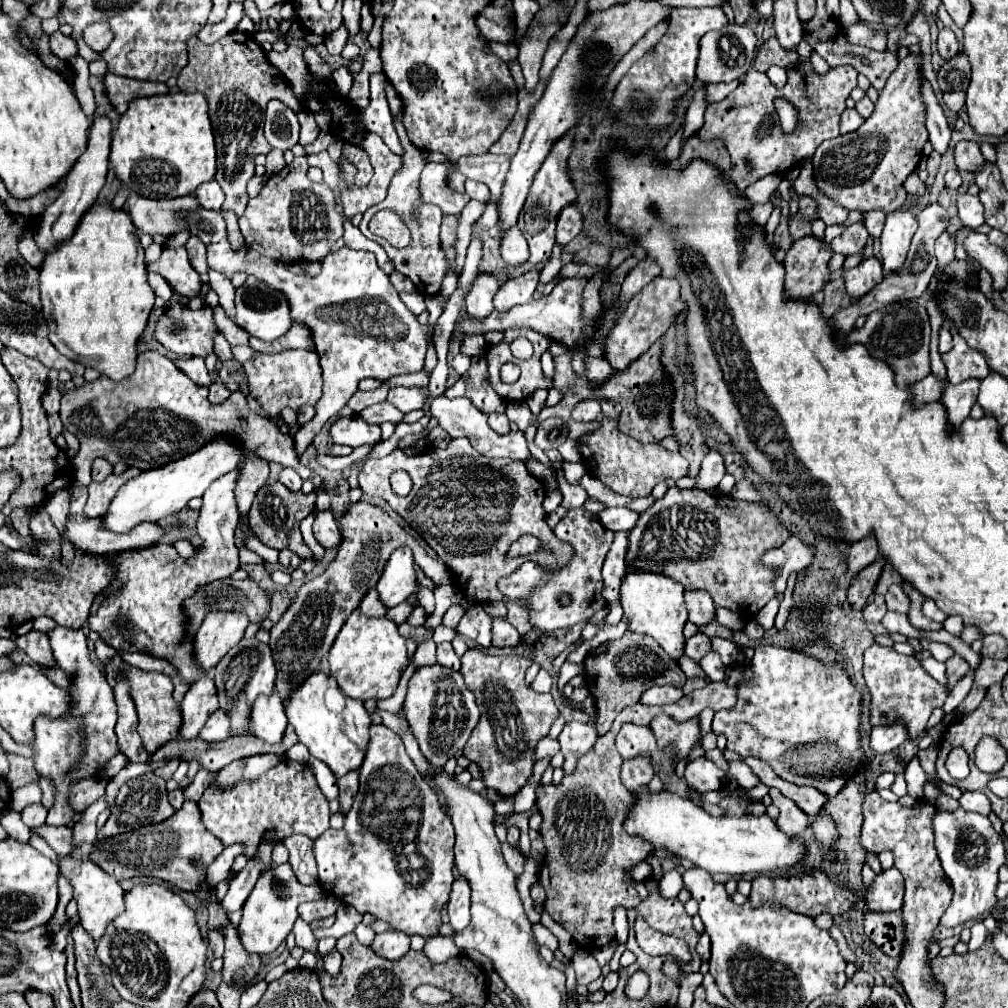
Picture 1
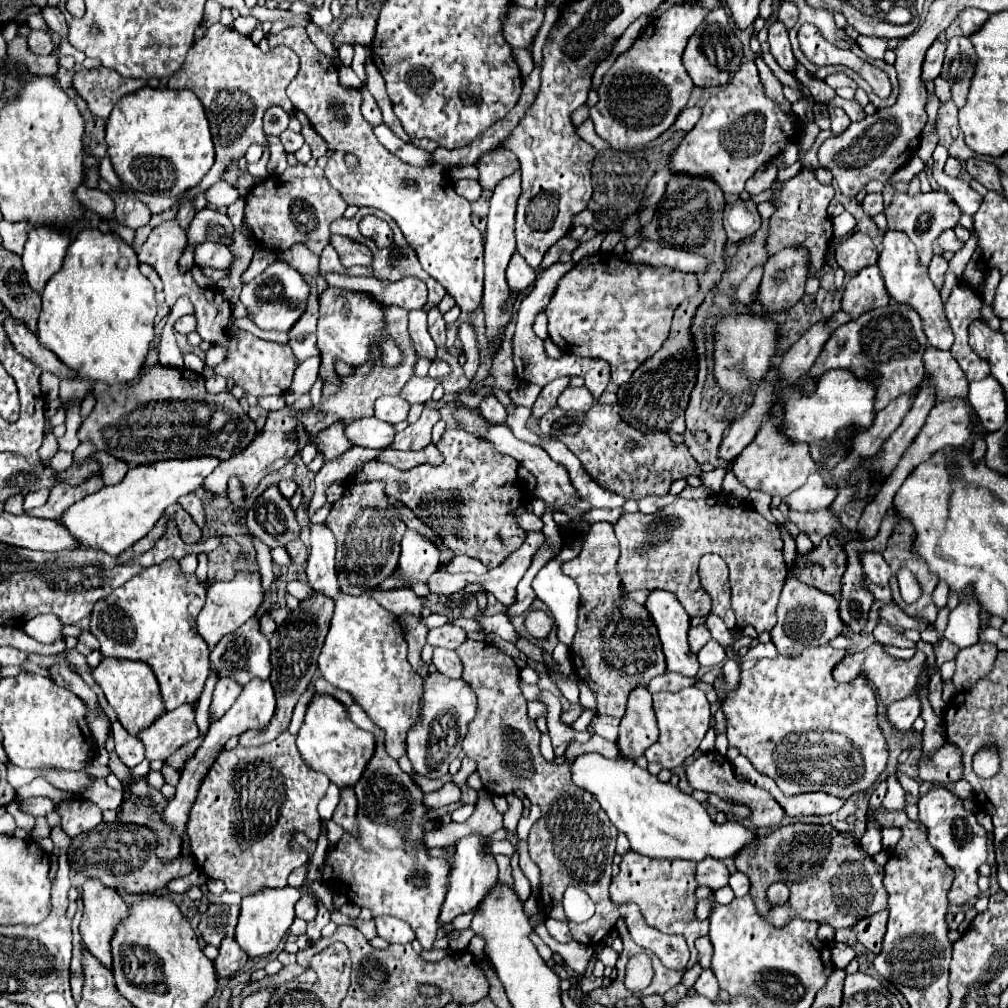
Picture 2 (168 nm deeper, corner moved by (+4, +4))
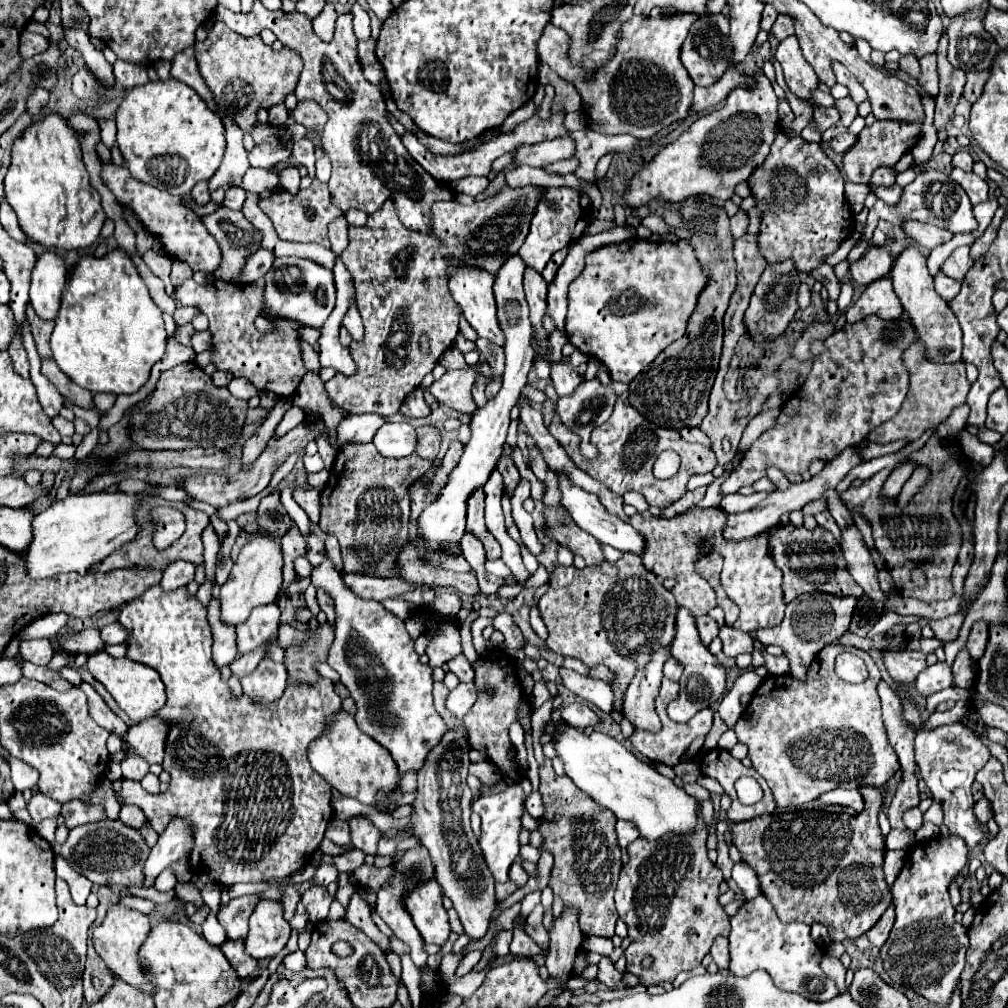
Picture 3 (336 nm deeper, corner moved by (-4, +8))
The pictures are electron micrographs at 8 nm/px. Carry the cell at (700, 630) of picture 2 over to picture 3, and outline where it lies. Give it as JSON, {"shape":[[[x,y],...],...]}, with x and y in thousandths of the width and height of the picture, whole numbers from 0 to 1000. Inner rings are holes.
{"shape":[[[696,610],[696,612],[690,612],[690,620],[692,620],[692,626],[694,626],[694,634],[698,640],[704,640],[704,636],[712,630],[712,620],[706,612],[702,610]]]}

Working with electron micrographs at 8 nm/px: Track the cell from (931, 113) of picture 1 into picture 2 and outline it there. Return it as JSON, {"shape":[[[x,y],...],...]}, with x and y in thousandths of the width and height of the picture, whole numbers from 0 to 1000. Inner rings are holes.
{"shape":[[[931,144],[931,146],[929,146],[929,150],[927,150],[925,174],[927,174],[927,178],[931,180],[931,184],[933,184],[933,186],[937,186],[937,188],[944,193],[944,197],[948,199],[948,203],[952,205],[952,209],[954,209],[954,211],[958,211],[958,213],[966,213],[966,211],[970,209],[972,201],[974,201],[974,193],[972,193],[972,191],[968,191],[968,189],[966,189],[958,180],[950,178],[950,176],[946,178],[946,176],[937,174],[935,166],[937,166],[937,160],[938,160],[938,158],[940,158],[938,146]]]}

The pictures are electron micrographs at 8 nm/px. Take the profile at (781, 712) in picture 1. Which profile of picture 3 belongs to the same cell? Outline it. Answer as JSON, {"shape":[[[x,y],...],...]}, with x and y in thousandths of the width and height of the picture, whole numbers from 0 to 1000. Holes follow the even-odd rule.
{"shape":[[[827,638],[813,646],[813,650],[804,658],[800,674],[790,674],[788,670],[762,670],[754,682],[748,686],[742,703],[730,717],[732,735],[742,739],[742,751],[746,761],[760,773],[764,779],[772,801],[794,801],[802,795],[808,795],[819,785],[825,783],[855,783],[855,781],[875,781],[891,763],[889,745],[881,737],[881,729],[875,717],[875,699],[871,691],[871,678],[875,670],[861,646],[855,646],[847,640]],[[835,646],[851,648],[857,655],[863,668],[853,680],[837,678],[827,668],[827,654]]]}

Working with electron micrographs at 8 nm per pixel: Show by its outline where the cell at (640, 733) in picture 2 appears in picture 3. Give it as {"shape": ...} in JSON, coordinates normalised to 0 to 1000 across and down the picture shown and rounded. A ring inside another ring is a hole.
{"shape":[[[665,642],[647,648],[647,656],[635,664],[635,668],[631,668],[621,686],[619,711],[627,717],[629,723],[645,727],[653,727],[657,723],[655,711],[651,707],[651,691],[657,678],[657,660],[663,652]]]}

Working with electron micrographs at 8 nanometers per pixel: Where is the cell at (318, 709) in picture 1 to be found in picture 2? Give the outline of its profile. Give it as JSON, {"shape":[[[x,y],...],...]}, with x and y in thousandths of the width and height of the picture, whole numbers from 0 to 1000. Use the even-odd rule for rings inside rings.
{"shape":[[[313,689],[312,695],[304,703],[304,711],[300,717],[300,723],[296,727],[296,745],[302,753],[302,757],[308,763],[313,763],[321,769],[325,769],[327,777],[335,779],[337,783],[351,781],[353,775],[357,775],[365,755],[369,753],[371,747],[371,729],[365,725],[355,723],[347,711],[345,705],[339,697],[335,697],[327,689]]]}

